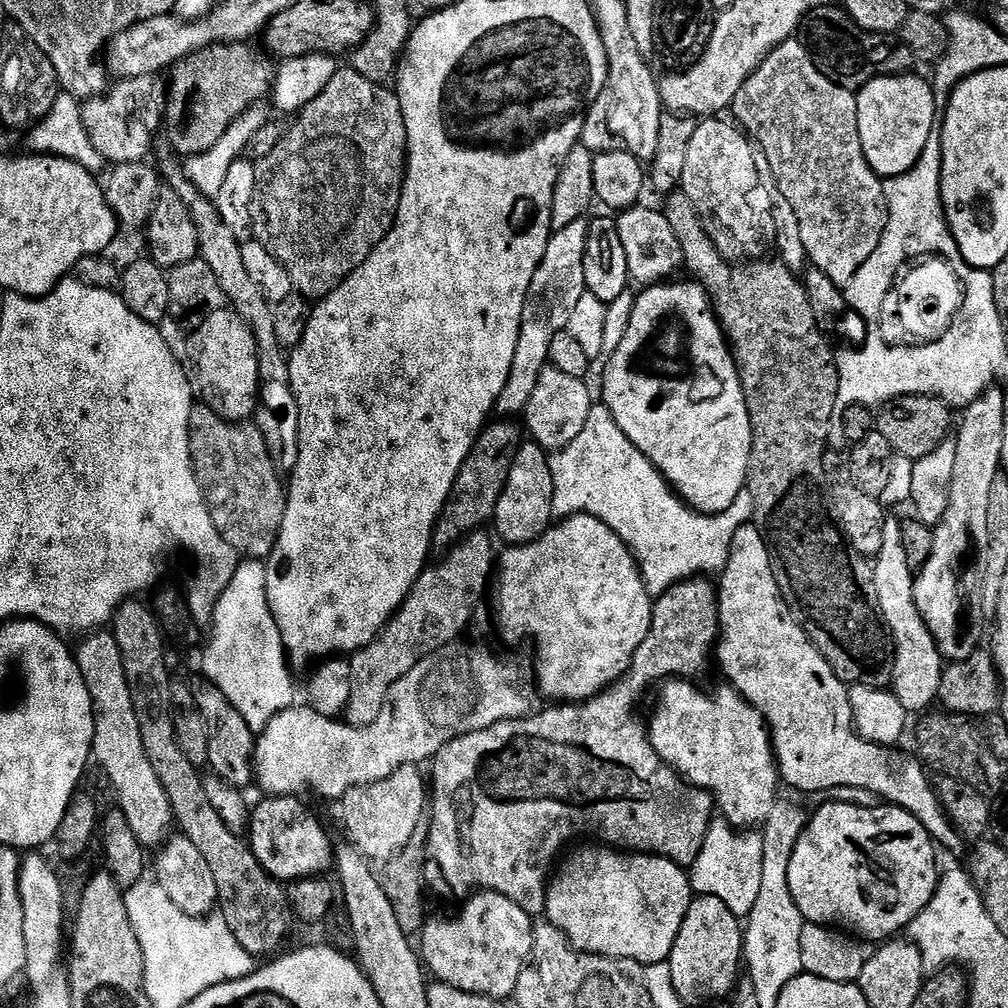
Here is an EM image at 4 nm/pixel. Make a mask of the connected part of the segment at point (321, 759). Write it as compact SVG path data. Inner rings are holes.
M457 642L448 644L444 648L439 648L436 652L431 652L426 658L422 658L418 662L418 666L414 666L414 670L410 670L410 674L406 674L402 678L398 678L398 682L394 682L394 686L388 695L388 701L382 706L382 714L378 714L378 718L370 726L365 728L356 728L347 722L341 722L339 719L323 716L318 714L314 709L307 706L293 706L282 710L271 720L259 733L256 738L256 762L254 765L254 780L260 788L269 797L273 796L295 796L299 797L300 792L313 792L316 796L321 796L324 800L339 801L350 790L359 788L362 784L373 784L382 778L390 778L390 774L394 774L394 770L398 770L407 764L417 766L423 765L425 762L431 761L442 750L442 746L446 746L450 742L454 742L454 738L462 738L469 736L471 732L478 730L486 730L490 726L494 726L500 720L522 720L525 716L533 711L532 704L528 701L528 696L524 693L522 685L516 681L516 676L512 673L512 668L508 664L503 664L490 649L484 644L464 644L465 642Z

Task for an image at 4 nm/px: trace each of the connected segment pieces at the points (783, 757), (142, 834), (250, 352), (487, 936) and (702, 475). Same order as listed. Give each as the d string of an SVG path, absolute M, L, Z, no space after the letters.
M749 522L744 524L738 530L738 534L734 534L734 542L732 543L732 552L728 555L728 565L725 566L723 572L718 576L718 595L720 597L720 638L718 641L718 664L720 660L720 668L728 675L727 683L735 688L745 700L748 700L753 706L763 714L765 722L768 723L768 730L772 734L772 750L776 753L776 766L780 773L781 781L785 785L788 784L792 788L797 788L800 792L811 794L822 790L830 790L831 787L838 786L854 786L863 790L870 790L876 794L880 794L884 802L889 805L906 810L914 818L918 818L918 822L922 822L922 826L932 836L933 841L941 849L944 848L948 852L960 852L966 847L966 841L960 832L950 822L947 812L940 804L940 795L937 794L933 781L928 781L930 772L927 767L915 755L912 756L908 752L899 752L901 749L896 746L885 746L882 744L872 744L869 740L861 738L860 733L856 731L855 724L852 723L852 711L850 710L850 698L848 697L848 688L836 677L834 670L826 662L826 658L816 648L815 642L809 638L804 632L804 627L800 621L792 614L784 595L780 593L780 587L776 581L776 569L772 562L772 550L768 546L767 540L756 527L755 523Z
M97 630L83 637L80 649L75 649L76 665L86 682L86 690L90 690L92 713L94 714L94 742L92 755L95 763L100 763L102 771L108 775L112 788L116 791L118 811L126 814L126 822L130 822L130 830L134 830L134 838L138 838L145 850L156 850L168 839L174 828L170 798L166 798L166 790L162 790L162 782L158 782L158 774L154 774L154 766L150 766L150 758L146 758L146 750L142 750L142 734L138 734L138 718L134 714L134 702L130 698L130 686L126 682L126 670L122 666L122 650L118 650L118 642L111 631Z
M225 310L210 314L198 327L191 329L190 335L192 337L189 338L184 352L182 351L182 356L186 361L186 371L193 397L199 403L206 405L209 412L217 412L223 420L251 421L260 398L258 346L251 327L236 311Z
M477 891L468 896L459 906L460 913L449 920L429 919L418 933L418 952L429 973L432 972L441 984L449 984L463 992L489 996L495 1000L508 1000L515 997L518 978L522 974L534 946L534 920L518 906L498 892Z
M661 282L645 287L636 297L634 310L630 316L630 327L626 330L626 338L622 338L622 346L614 350L607 357L608 369L604 372L604 396L602 403L614 414L614 422L618 422L618 430L634 442L638 450L648 459L656 469L663 474L664 479L672 486L673 492L695 512L703 512L705 516L716 516L720 512L730 510L740 492L745 491L748 482L748 467L752 453L752 427L750 426L750 410L746 406L746 398L742 390L740 375L736 369L736 359L724 331L716 320L712 310L712 302L708 299L706 290L695 282L676 284L677 282Z

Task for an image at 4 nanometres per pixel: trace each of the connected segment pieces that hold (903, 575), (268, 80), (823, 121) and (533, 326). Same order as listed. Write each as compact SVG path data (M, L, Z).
M885 523L882 550L874 560L877 600L875 603L896 649L891 691L896 693L898 702L902 702L902 706L909 714L924 714L937 703L946 664L916 605L914 598L916 582L914 573L910 570L910 562L906 562L906 550L900 536L901 529L899 523Z
M248 42L239 44L211 44L209 48L198 50L194 54L190 54L186 58L182 58L177 64L172 65L170 75L172 80L168 84L168 110L166 113L166 136L171 141L173 148L180 154L181 157L187 158L194 154L202 154L206 150L210 150L214 146L214 142L218 142L218 138L222 138L222 134L226 134L226 130L230 130L230 126L235 120L242 115L247 108L252 108L254 105L261 103L265 97L271 93L272 85L276 83L277 61L273 59L267 51L259 52L256 48L251 48L253 45Z
M793 38L778 45L762 62L762 66L758 66L758 70L754 70L754 74L750 74L750 78L742 86L742 90L738 90L730 112L731 115L736 115L735 123L755 143L761 144L765 150L774 178L777 179L778 189L782 190L786 202L790 202L790 206L794 209L794 214L798 218L798 226L802 226L802 246L806 246L806 254L811 267L817 272L826 274L826 278L830 278L830 282L847 286L854 278L854 274L858 274L858 270L862 270L862 262L866 262L866 258L870 258L870 254L874 254L874 250L878 250L878 242L882 242L882 234L888 225L888 199L884 193L884 180L876 175L870 162L866 162L866 154L862 150L862 138L858 138L856 93L830 82L830 78L826 78L826 74L822 74L822 70L818 70L807 47L799 39Z
M582 219L570 222L570 226L555 229L546 246L546 254L542 254L538 270L534 270L534 282L530 282L530 290L526 294L522 310L518 347L514 349L514 366L510 366L510 378L506 386L502 386L502 394L498 394L494 409L497 417L516 418L523 413L534 394L534 386L538 386L542 370L549 367L550 342L554 342L559 332L567 329L570 318L578 307L578 301L588 291L584 259L589 225L587 219Z

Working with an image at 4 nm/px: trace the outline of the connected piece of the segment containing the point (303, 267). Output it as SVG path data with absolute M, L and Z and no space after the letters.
M344 66L337 70L334 78L330 78L326 90L322 90L322 94L318 94L318 98L314 98L314 102L305 106L293 120L296 121L293 122L292 128L290 124L285 131L282 142L278 142L278 146L274 146L270 154L255 161L256 202L252 213L252 234L255 239L262 242L262 246L266 246L266 250L270 250L270 254L274 254L274 258L278 258L278 262L282 262L282 266L286 266L293 289L309 300L319 302L329 296L355 268L362 266L362 262L370 258L370 254L380 245L382 238L386 238L386 234L392 229L402 198L404 177L408 171L406 118L402 118L400 99L391 87L370 82L370 78L362 78L362 74L358 74L351 66Z

